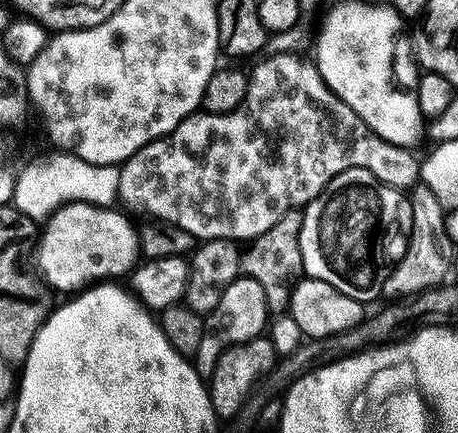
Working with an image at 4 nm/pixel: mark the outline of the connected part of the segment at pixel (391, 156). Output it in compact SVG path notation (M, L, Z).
M279 52L276 56L271 56L268 60L260 59L255 69L250 69L247 81L247 103L242 104L236 112L230 112L227 116L213 116L210 114L196 114L186 116L168 136L163 136L159 140L154 140L152 144L147 144L141 150L137 150L129 159L123 161L120 172L118 199L127 203L131 208L140 208L143 212L148 212L148 217L159 222L176 224L181 230L185 230L189 235L194 236L196 241L204 240L234 240L236 242L250 242L255 237L265 234L277 223L282 216L291 208L302 209L304 206L315 200L325 190L325 186L337 174L341 174L350 168L364 168L369 170L369 174L376 176L382 184L388 184L391 188L400 190L410 190L420 183L420 157L414 156L411 148L402 148L396 144L385 142L333 90L327 88L327 83L321 78L319 69L315 67L310 59L302 60L299 56L290 56L287 52Z

